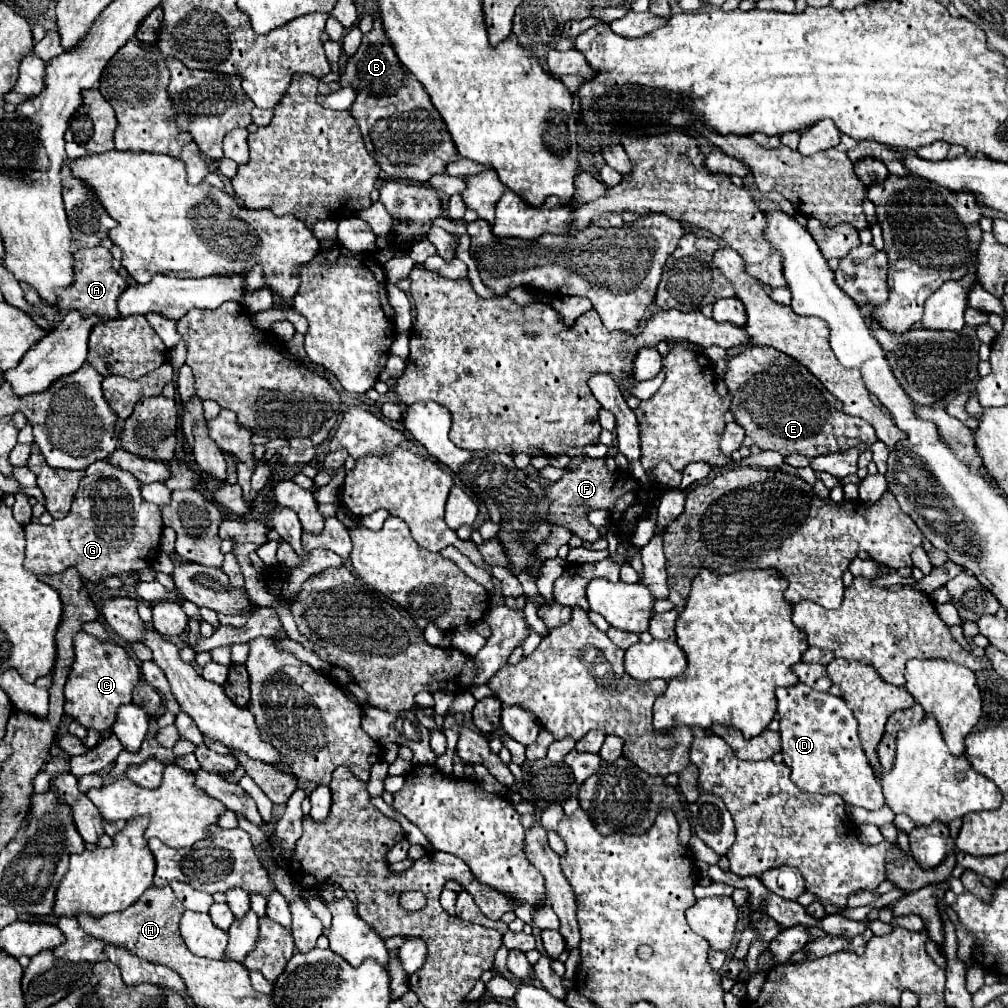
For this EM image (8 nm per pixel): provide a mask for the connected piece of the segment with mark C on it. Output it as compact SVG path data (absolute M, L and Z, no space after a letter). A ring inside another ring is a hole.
M87 632L75 636L75 662L67 680L65 714L93 730L107 730L113 726L119 706L131 702L131 692L139 682L139 666L129 658L125 648L117 644L103 644Z

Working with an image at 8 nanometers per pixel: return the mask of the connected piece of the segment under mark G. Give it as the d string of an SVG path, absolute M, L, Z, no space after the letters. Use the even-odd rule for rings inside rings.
M107 460L93 462L81 480L79 492L73 500L69 514L61 520L53 520L53 524L43 526L31 522L25 528L27 546L25 546L25 568L31 574L61 574L69 568L75 568L85 582L101 584L109 576L117 576L119 572L139 572L143 568L151 568L153 560L159 554L159 538L161 538L161 512L155 504L149 504L141 498L139 480L125 470L111 466Z

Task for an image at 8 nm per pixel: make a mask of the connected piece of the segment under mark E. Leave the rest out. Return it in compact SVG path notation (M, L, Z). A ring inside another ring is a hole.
M747 346L739 356L727 358L727 362L729 362L729 368L723 380L733 396L731 412L735 416L735 422L745 428L747 436L751 436L761 450L775 450L781 456L801 452L809 458L815 458L823 452L825 454L847 452L849 448L855 448L861 442L869 442L869 446L877 442L873 428L865 420L847 416L841 410L843 404L829 390L825 390L825 386L803 364L789 358L787 354L775 348L767 348L767 346Z

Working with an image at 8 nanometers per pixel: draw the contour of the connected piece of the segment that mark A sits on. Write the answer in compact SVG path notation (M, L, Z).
M103 246L81 248L79 252L73 254L73 260L75 260L75 280L73 280L71 288L59 292L59 304L55 304L55 306L59 310L77 310L83 318L93 316L93 314L101 316L103 320L119 318L117 300L119 300L123 288L127 288L127 280L111 268L109 250L105 250Z

